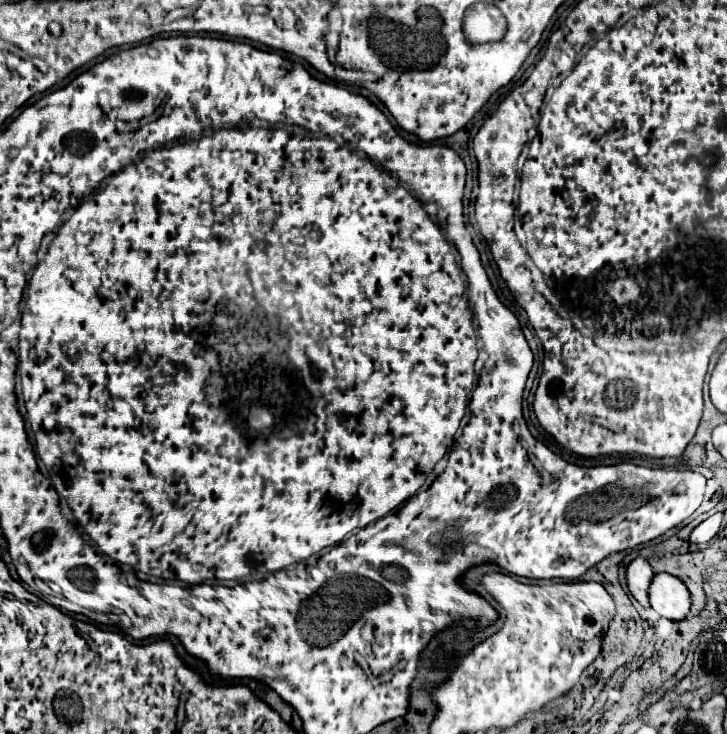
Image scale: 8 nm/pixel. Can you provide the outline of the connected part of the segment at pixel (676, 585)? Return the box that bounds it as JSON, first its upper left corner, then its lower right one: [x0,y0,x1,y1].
[650,572,692,620]

